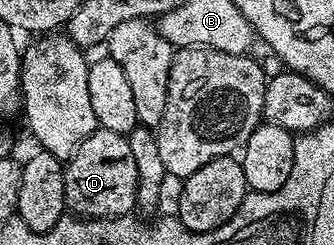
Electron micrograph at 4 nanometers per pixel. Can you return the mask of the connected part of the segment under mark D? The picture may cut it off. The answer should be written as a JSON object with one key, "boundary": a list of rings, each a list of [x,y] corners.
{"boundary":[[[98,128],[86,140],[82,140],[82,144],[72,153],[72,157],[67,159],[64,167],[64,201],[73,215],[85,220],[128,216],[137,209],[136,165],[125,135]]]}

